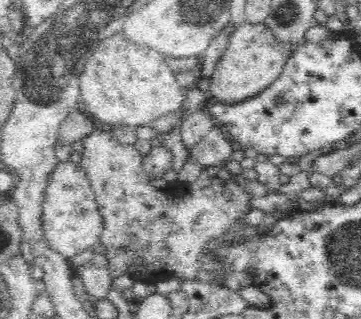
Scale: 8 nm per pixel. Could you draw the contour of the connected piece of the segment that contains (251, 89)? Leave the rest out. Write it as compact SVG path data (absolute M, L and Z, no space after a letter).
M244 20L231 34L227 50L212 68L211 74L203 82L212 100L219 104L241 104L267 88L279 78L285 60L295 47L287 47L273 39L271 31L264 23L250 23Z

